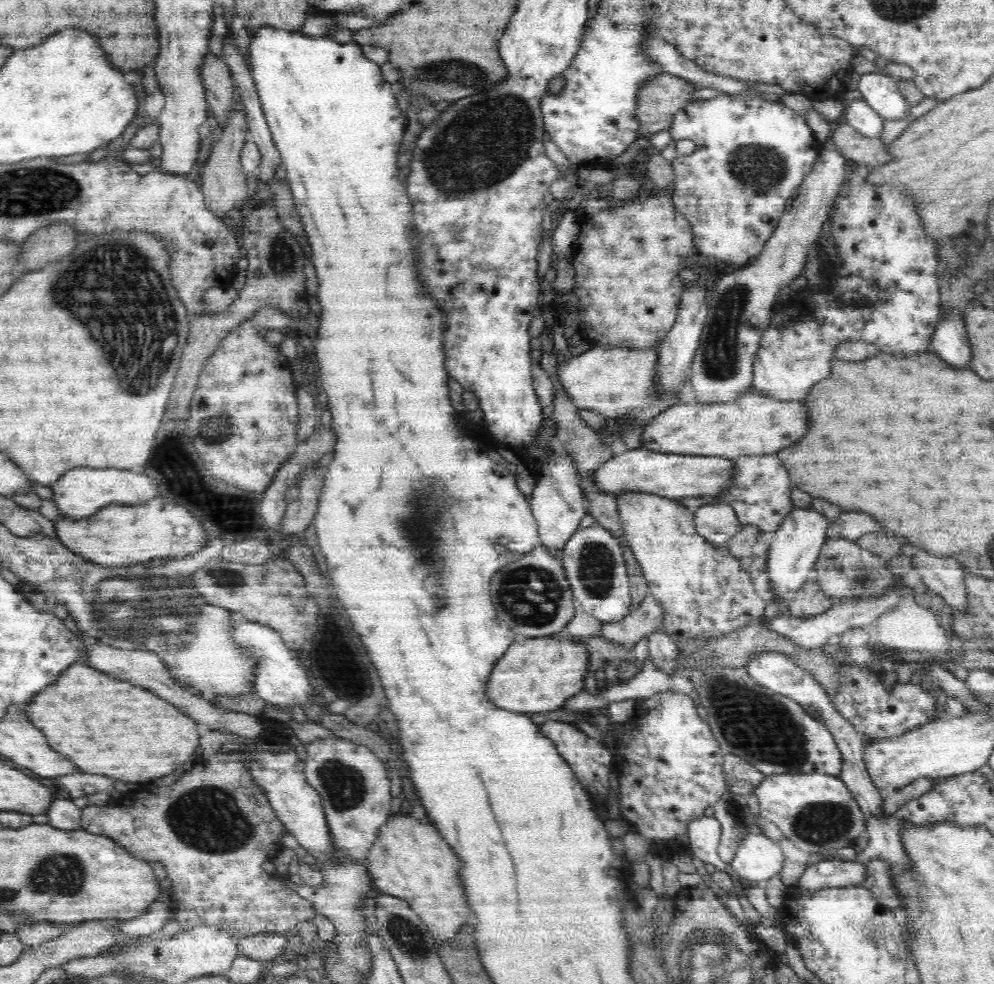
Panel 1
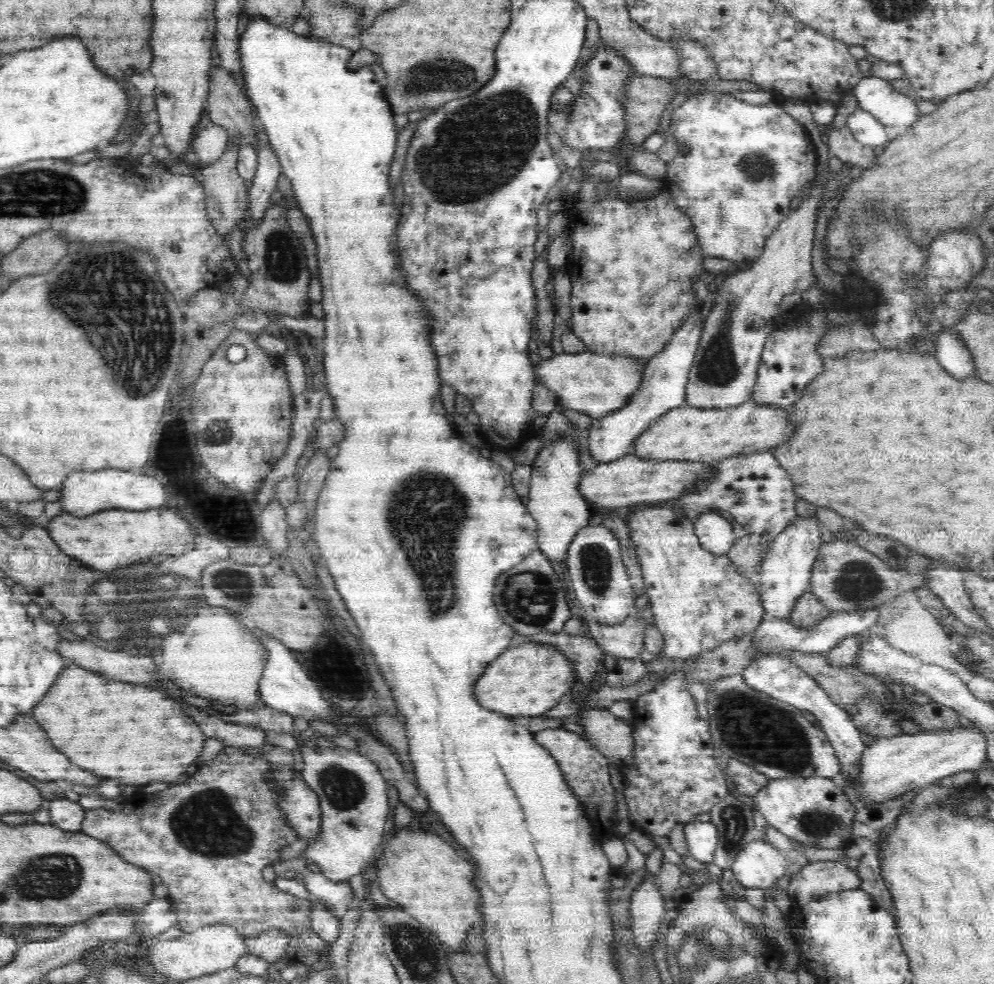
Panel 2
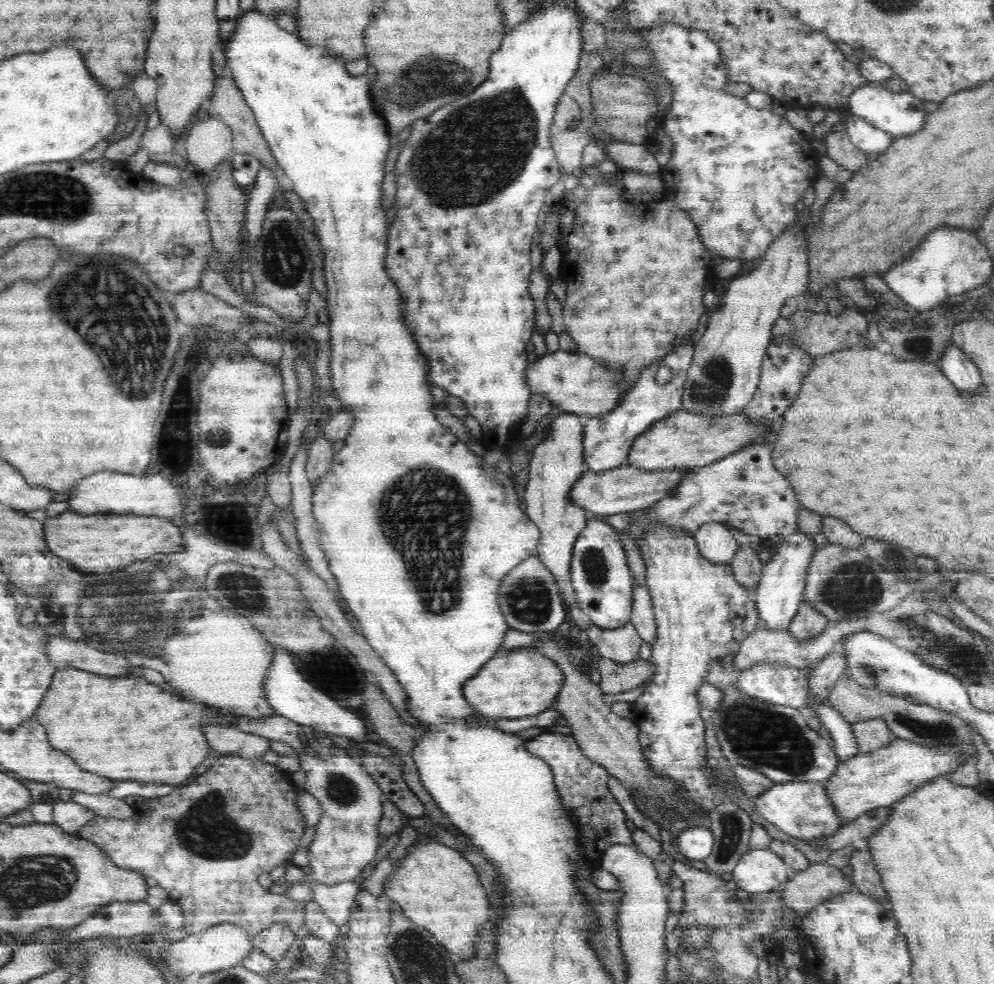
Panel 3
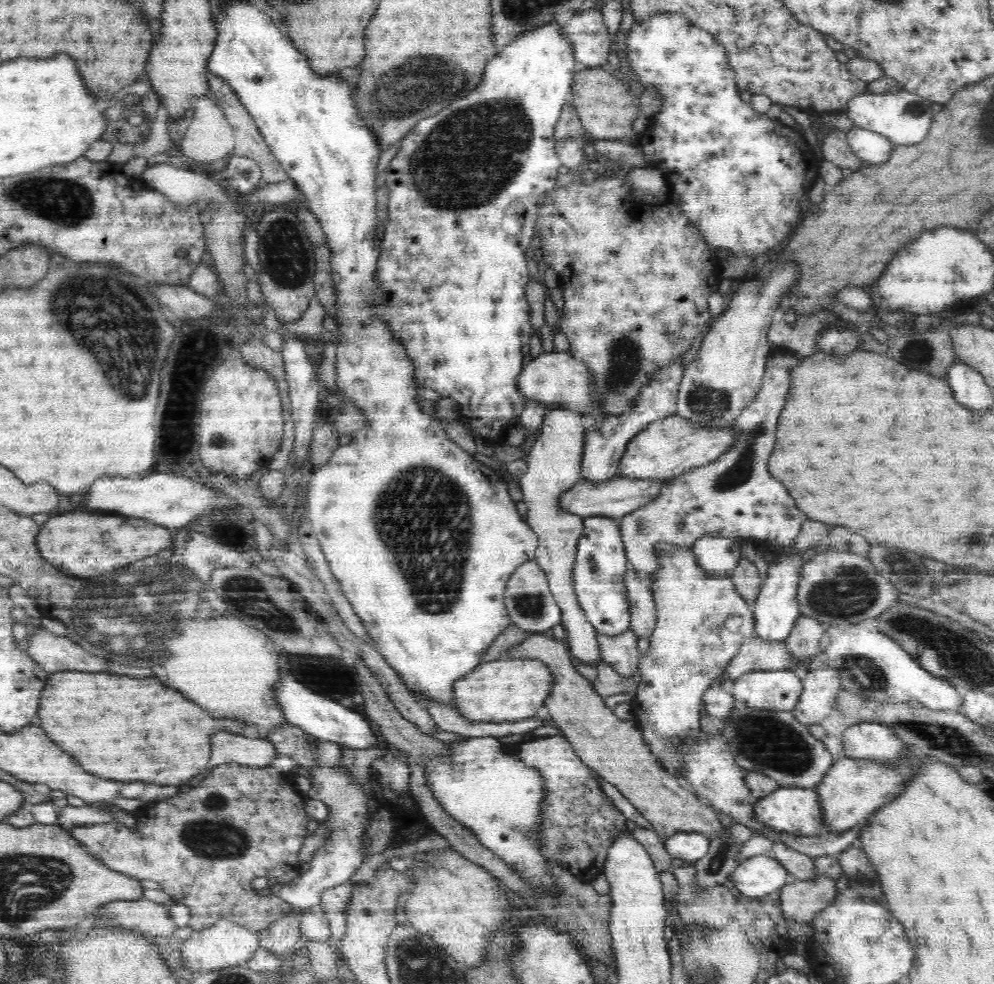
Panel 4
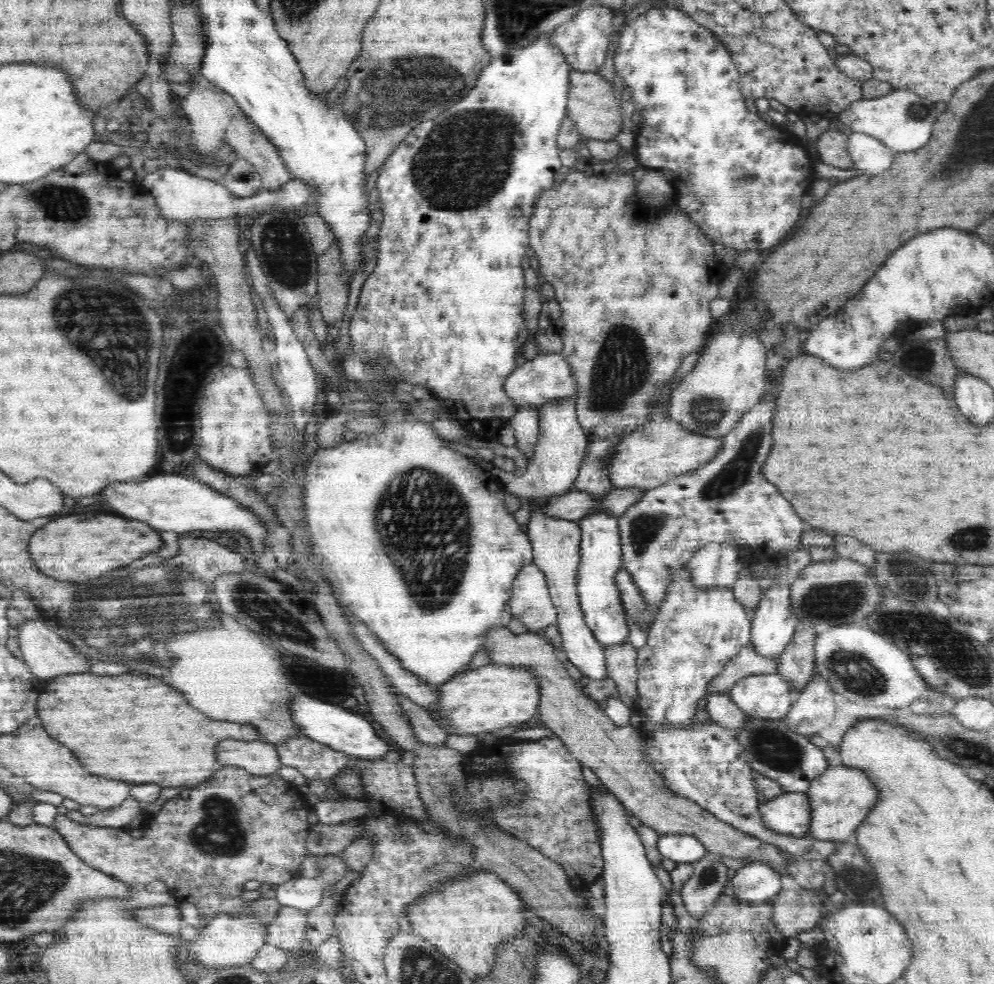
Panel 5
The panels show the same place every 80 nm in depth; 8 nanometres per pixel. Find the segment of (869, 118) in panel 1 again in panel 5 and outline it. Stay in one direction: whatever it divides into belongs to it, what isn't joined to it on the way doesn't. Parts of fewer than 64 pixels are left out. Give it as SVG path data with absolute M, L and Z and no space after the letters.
M852 131L849 134L847 149L853 162L852 167L858 170L859 176L876 177L884 174L892 166L892 160L896 156L895 150L863 132Z

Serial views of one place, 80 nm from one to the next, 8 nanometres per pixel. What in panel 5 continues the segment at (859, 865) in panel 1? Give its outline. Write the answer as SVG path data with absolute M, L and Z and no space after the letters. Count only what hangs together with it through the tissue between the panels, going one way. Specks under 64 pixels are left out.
M782 889L773 897L772 920L784 938L796 937L803 930L816 927L824 908L824 889Z

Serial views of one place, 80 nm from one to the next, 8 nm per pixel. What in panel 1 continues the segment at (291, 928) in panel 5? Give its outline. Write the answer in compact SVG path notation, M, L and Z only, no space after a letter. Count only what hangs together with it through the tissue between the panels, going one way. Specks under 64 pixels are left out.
M258 933L237 937L240 954L259 961L276 961L285 950L287 937L278 933Z

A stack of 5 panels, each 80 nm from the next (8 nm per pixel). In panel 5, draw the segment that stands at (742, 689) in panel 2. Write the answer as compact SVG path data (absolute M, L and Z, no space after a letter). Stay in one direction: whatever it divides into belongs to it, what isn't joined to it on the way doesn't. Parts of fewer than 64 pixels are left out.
M746 715L744 730L735 732L736 739L746 749L744 755L750 761L752 770L778 782L785 792L806 792L809 786L830 765L820 747L816 747L808 736L792 732L785 718L760 720Z

